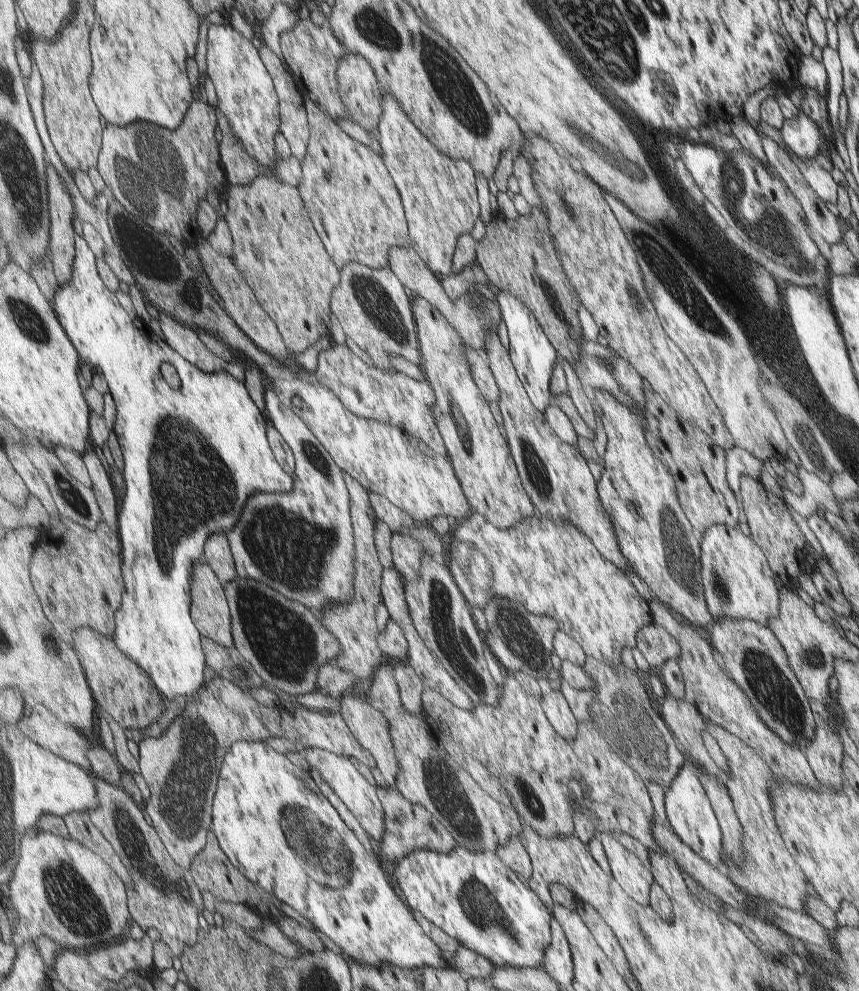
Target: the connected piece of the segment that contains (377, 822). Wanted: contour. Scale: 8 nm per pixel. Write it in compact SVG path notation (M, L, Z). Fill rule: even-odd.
M308 749L305 756L310 762L311 771L316 773L320 780L327 782L335 794L339 796L340 800L349 806L349 810L353 811L356 820L361 824L365 832L367 832L367 834L374 840L378 842L382 841L386 837L386 812L380 799L379 788L373 786L373 784L371 784L371 782L369 782L369 780L367 780L355 766L353 766L353 762L347 757L340 757L325 749Z

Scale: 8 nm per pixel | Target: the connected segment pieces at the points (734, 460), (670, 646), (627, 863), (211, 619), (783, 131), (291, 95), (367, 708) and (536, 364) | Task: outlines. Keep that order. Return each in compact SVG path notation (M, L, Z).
M733 447L725 455L725 481L731 490L737 506L739 506L739 514L737 514L737 523L746 523L746 516L744 515L742 502L740 499L739 477L740 475L747 475L759 482L760 474L765 466L763 462L751 456L748 451L738 447Z
M653 622L637 630L636 647L647 661L651 672L656 672L669 659L677 659L680 648L673 638L661 626Z
M599 829L596 837L603 847L614 881L624 889L626 895L643 906L649 905L648 894L654 882L649 865L644 865L634 854L625 850L616 835Z
M203 560L192 574L192 617L201 634L226 647L235 646L232 610L224 583L213 567Z
M800 110L793 120L784 120L778 130L782 146L798 159L813 159L818 153L817 146L824 146L825 134Z
M261 44L258 50L277 90L281 118L279 133L284 134L289 141L291 155L303 161L307 157L311 136L305 98L296 90L290 74L284 70L275 52L264 44Z
M348 692L341 699L341 713L348 722L353 736L373 753L377 768L387 786L395 786L395 776L399 774L399 762L391 744L387 717L365 699L352 696Z
M501 291L497 295L497 302L501 308L503 320L507 324L512 361L518 374L523 379L534 405L545 413L554 402L555 394L552 392L552 376L555 365L560 361L560 356L557 350L553 348L553 344L549 342L549 338L543 332L537 318L533 316L533 312L521 300L518 300L515 295L512 296L510 292Z

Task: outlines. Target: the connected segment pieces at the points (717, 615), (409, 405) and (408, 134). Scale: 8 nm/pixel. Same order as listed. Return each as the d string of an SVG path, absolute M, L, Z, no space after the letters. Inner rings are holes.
M713 525L702 534L701 582L712 622L718 619L747 619L767 627L768 620L778 615L778 588L774 583L770 566L761 549L737 527Z
M337 344L319 352L313 378L337 394L353 414L401 427L413 438L425 442L436 454L449 456L443 434L433 418L435 390L427 378L418 381L397 370L380 369L372 360L359 358L349 346Z
M384 94L383 106L379 132L381 156L400 190L412 246L438 277L451 276L459 236L470 235L482 216L480 196L477 196L476 170L466 160L447 158L417 128L393 94Z

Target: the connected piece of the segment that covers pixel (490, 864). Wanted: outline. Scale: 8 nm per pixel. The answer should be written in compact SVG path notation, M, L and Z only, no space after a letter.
M460 845L448 855L429 849L413 851L397 864L399 891L413 911L424 914L449 936L488 959L497 967L535 966L542 968L544 954L552 941L552 916L542 898L519 880L519 876L498 854L473 853Z

